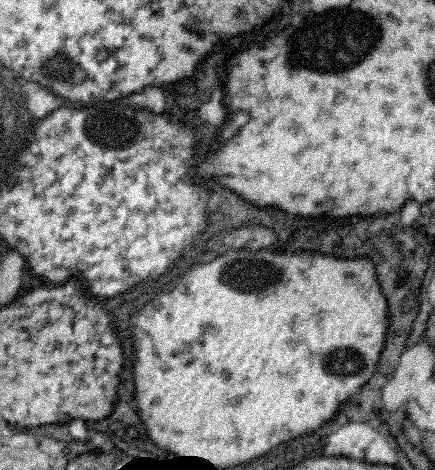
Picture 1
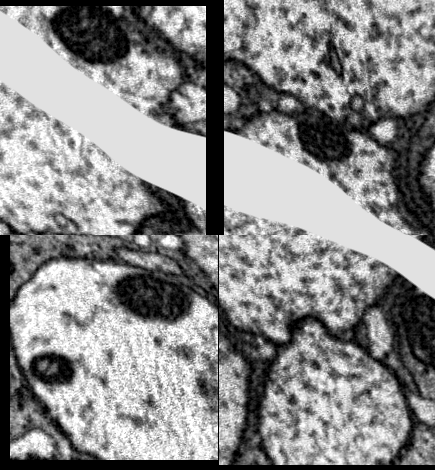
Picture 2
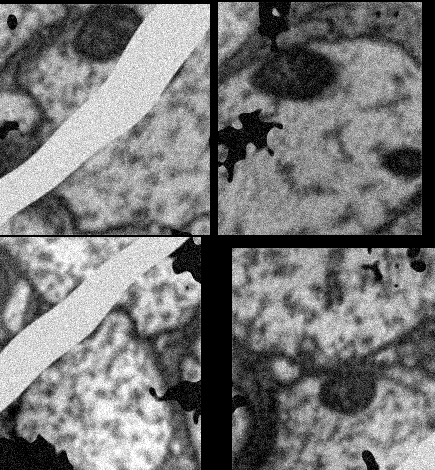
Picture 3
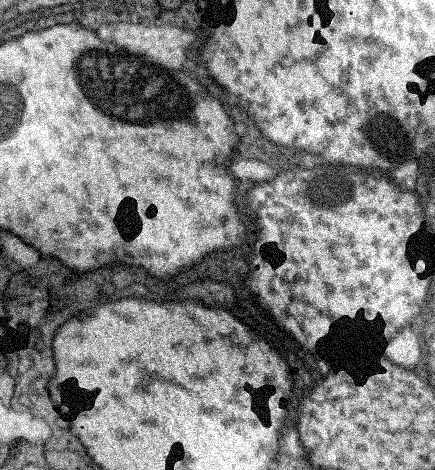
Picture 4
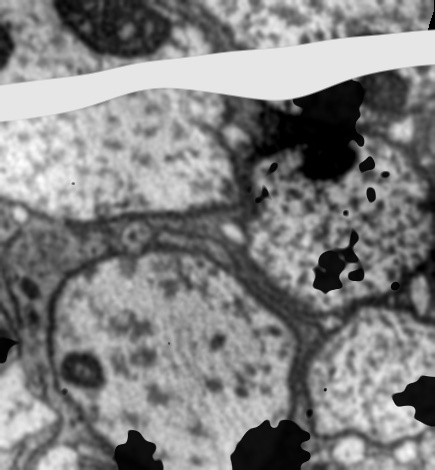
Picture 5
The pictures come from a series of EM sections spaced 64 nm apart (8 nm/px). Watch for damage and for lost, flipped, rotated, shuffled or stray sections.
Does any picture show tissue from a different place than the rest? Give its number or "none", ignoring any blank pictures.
none

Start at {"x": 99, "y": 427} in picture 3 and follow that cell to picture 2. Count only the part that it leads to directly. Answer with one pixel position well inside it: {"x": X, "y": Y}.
{"x": 328, "y": 410}

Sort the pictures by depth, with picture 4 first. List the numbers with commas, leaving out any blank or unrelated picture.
4, 5, 1, 2, 3

